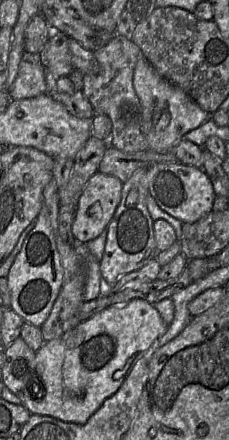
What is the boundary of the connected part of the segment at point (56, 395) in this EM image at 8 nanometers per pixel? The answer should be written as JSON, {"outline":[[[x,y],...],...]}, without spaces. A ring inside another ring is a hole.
{"outline":[[[133,299],[125,304],[112,305],[106,308],[105,310],[97,313],[93,317],[90,317],[86,319],[85,321],[82,321],[76,328],[65,333],[63,336],[43,343],[40,349],[36,351],[37,366],[35,370],[35,373],[40,376],[40,381],[43,385],[43,395],[41,398],[38,399],[37,395],[40,389],[39,382],[38,382],[38,389],[36,388],[36,386],[33,388],[33,384],[32,384],[31,398],[33,399],[33,401],[28,395],[26,395],[24,399],[19,397],[19,399],[21,400],[21,404],[25,406],[31,412],[31,414],[51,416],[59,420],[62,420],[64,422],[71,422],[75,424],[85,424],[89,420],[89,418],[100,408],[102,403],[107,398],[109,398],[110,396],[112,396],[114,393],[117,392],[117,390],[120,388],[120,386],[124,382],[126,376],[128,375],[135,361],[142,355],[150,356],[150,354],[153,352],[153,348],[156,345],[158,339],[166,333],[168,327],[169,325],[167,325],[164,322],[164,320],[161,318],[154,304],[149,303],[143,299]]]}

